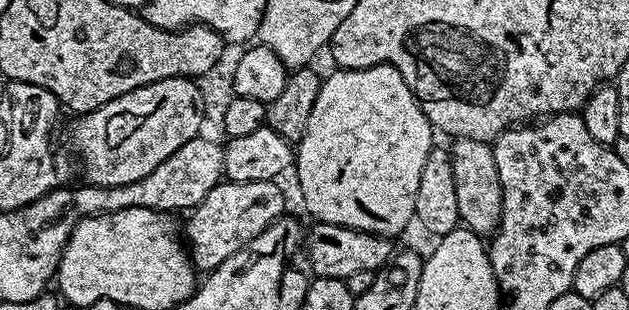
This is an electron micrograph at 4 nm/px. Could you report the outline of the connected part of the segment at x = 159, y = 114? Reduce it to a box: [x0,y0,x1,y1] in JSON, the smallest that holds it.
[75,76,201,188]

